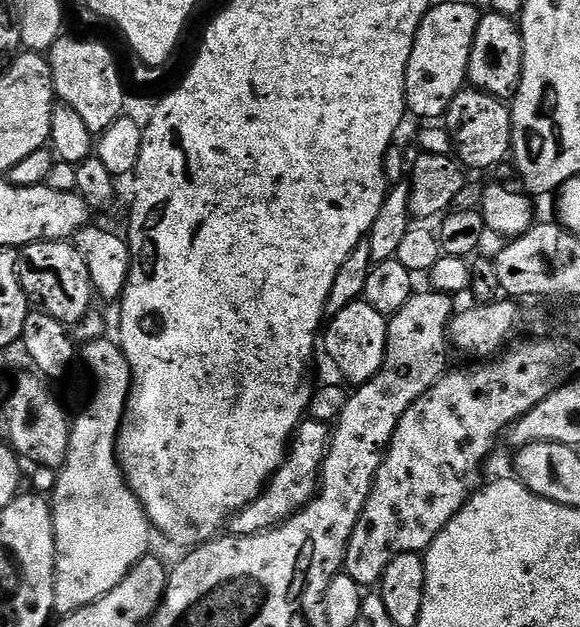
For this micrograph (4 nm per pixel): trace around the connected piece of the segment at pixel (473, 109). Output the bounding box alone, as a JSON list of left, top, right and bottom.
[444,86,511,169]

